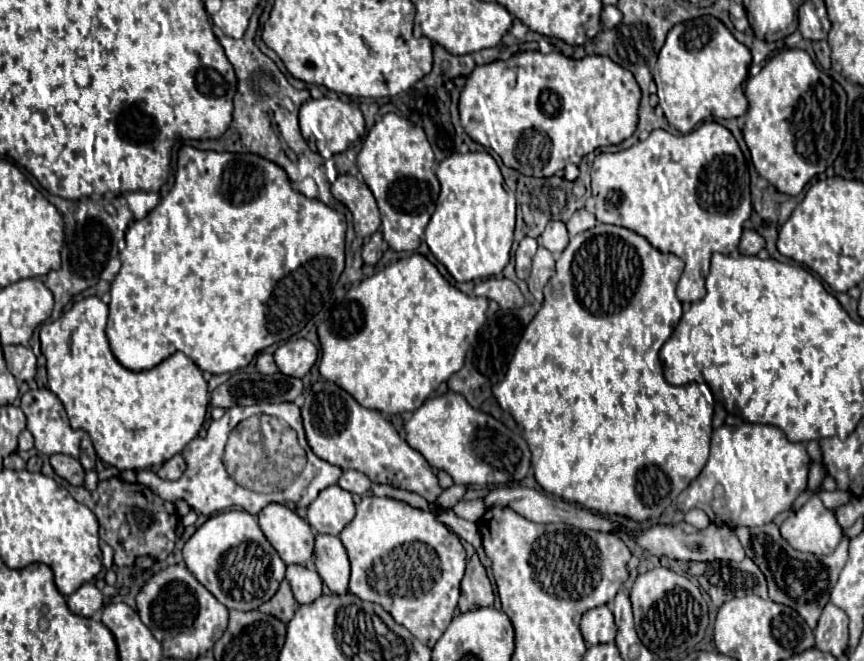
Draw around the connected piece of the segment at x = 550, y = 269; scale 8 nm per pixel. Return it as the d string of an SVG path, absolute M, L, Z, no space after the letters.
M539 247L537 255L535 255L535 259L533 259L531 277L527 279L529 291L533 293L533 297L535 297L539 303L543 303L543 293L541 293L541 291L543 291L545 283L547 283L553 275L555 275L555 259L553 259L553 255L551 255L547 249Z

